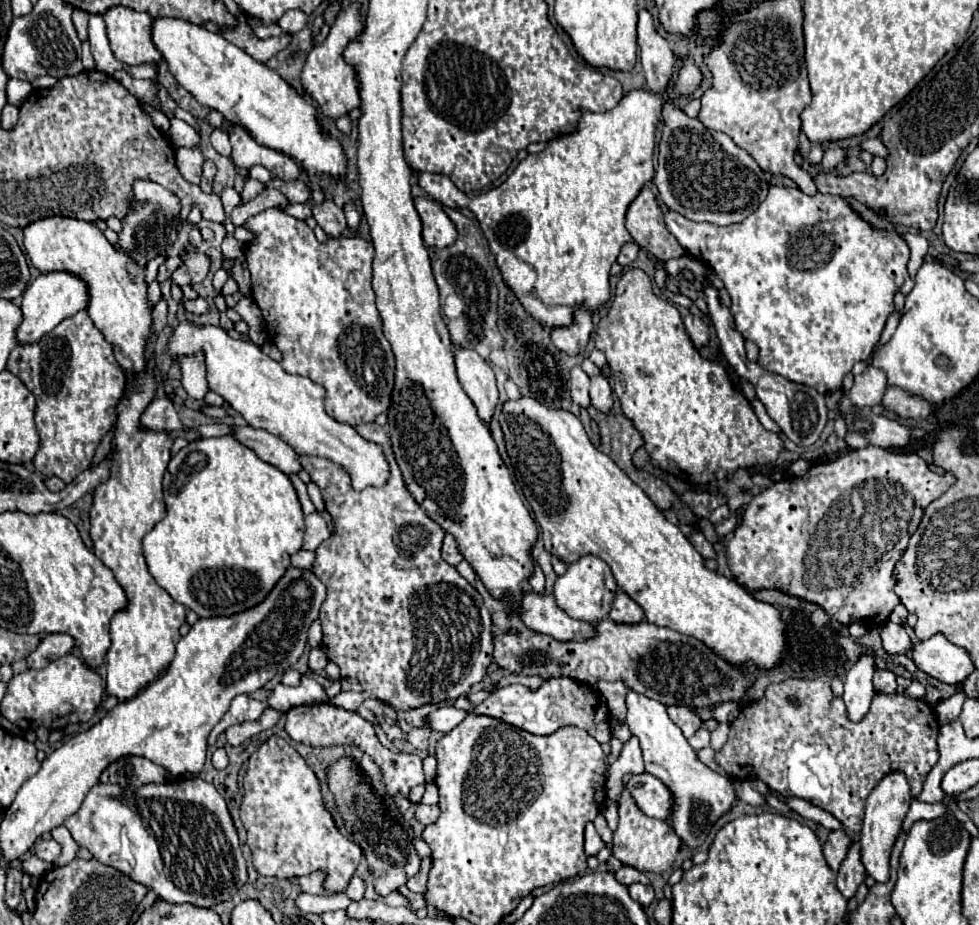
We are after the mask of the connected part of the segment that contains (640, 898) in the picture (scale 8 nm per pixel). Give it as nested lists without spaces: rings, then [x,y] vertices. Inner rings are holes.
[[[633,883],[633,885],[629,885],[629,895],[631,895],[637,903],[641,903],[643,907],[651,905],[651,901],[655,899],[653,887],[651,887],[651,885],[641,885],[641,883]]]

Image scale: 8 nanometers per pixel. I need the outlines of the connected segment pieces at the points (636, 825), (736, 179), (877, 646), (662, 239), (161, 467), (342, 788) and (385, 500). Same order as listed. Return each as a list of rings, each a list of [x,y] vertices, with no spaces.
[[[627,787],[617,799],[617,809],[619,809],[619,825],[617,831],[613,833],[613,855],[621,863],[635,867],[639,871],[653,871],[653,873],[667,871],[673,865],[681,847],[681,839],[675,835],[671,823],[647,817],[641,809],[637,809],[637,803]]]
[[[665,103],[663,123],[653,183],[669,209],[679,211],[691,221],[731,225],[743,221],[765,201],[769,189],[765,173],[747,151],[731,141],[731,137],[703,127],[699,119],[687,117],[673,103]]]
[[[759,589],[759,591],[751,591],[751,595],[755,599],[759,599],[759,601],[771,603],[781,613],[781,619],[787,625],[785,627],[787,649],[785,649],[785,655],[779,661],[779,665],[775,665],[773,669],[761,671],[757,675],[755,685],[747,693],[747,699],[759,699],[769,683],[781,683],[781,681],[787,681],[787,679],[793,679],[793,677],[799,677],[799,679],[823,679],[827,683],[831,683],[835,677],[841,677],[843,679],[843,675],[849,671],[849,667],[855,663],[855,659],[861,653],[873,655],[877,667],[889,669],[895,675],[901,675],[901,677],[907,677],[907,679],[913,679],[913,681],[919,679],[927,687],[925,701],[931,707],[935,707],[937,701],[949,699],[955,693],[955,687],[945,685],[945,683],[939,683],[937,679],[931,679],[929,675],[923,675],[923,671],[919,671],[915,667],[915,663],[911,663],[911,659],[907,655],[889,655],[889,653],[885,653],[883,643],[881,643],[881,635],[879,635],[879,629],[877,627],[869,629],[869,633],[865,637],[855,639],[855,637],[849,635],[849,629],[845,625],[841,625],[839,621],[835,621],[831,615],[827,615],[827,611],[823,607],[819,607],[815,603],[803,601],[799,597],[785,595],[785,593],[777,591],[777,589]]]
[[[645,187],[631,203],[625,227],[639,247],[647,249],[661,261],[679,259],[685,255],[679,241],[667,231],[663,211],[659,209],[659,203],[649,187]]]
[[[41,219],[39,223],[31,223],[31,227],[23,229],[25,233],[25,249],[35,269],[41,273],[55,273],[55,271],[67,271],[75,277],[79,277],[87,285],[89,303],[87,303],[87,315],[95,323],[95,327],[103,333],[105,341],[111,343],[113,355],[117,359],[117,365],[123,369],[127,377],[125,393],[119,399],[115,413],[115,435],[109,451],[111,459],[111,475],[107,481],[99,483],[93,489],[93,503],[89,509],[91,515],[91,541],[93,541],[93,553],[95,557],[113,571],[117,583],[127,593],[129,605],[127,609],[119,611],[111,621],[111,647],[107,651],[107,693],[119,697],[121,701],[133,699],[139,689],[147,687],[151,681],[157,679],[159,671],[165,669],[171,659],[175,657],[175,645],[181,639],[179,627],[185,623],[185,607],[171,599],[171,595],[157,585],[153,575],[149,573],[147,561],[143,557],[143,537],[165,517],[165,503],[161,493],[161,481],[167,463],[171,459],[171,445],[173,437],[167,431],[153,431],[141,425],[141,415],[147,409],[147,405],[153,401],[157,391],[157,377],[151,367],[151,363],[145,357],[149,337],[153,335],[153,305],[147,297],[147,281],[145,281],[145,267],[141,267],[129,253],[117,249],[111,245],[105,235],[93,225],[93,223],[79,223],[77,219]]]
[[[343,755],[339,757],[333,765],[329,765],[325,769],[327,773],[327,785],[329,791],[335,797],[335,805],[339,811],[341,821],[345,823],[347,831],[353,837],[353,843],[363,851],[369,871],[373,875],[373,889],[379,897],[385,897],[393,891],[397,891],[399,887],[403,887],[407,883],[409,877],[417,875],[419,865],[421,865],[421,857],[413,847],[413,837],[411,831],[405,829],[403,823],[397,823],[395,817],[389,815],[385,803],[381,801],[381,797],[375,793],[373,785],[367,781],[365,773],[361,771],[361,767],[357,765],[357,761],[351,755]]]
[[[361,423],[361,425],[355,425],[355,429],[363,439],[367,439],[371,443],[377,443],[383,449],[383,455],[385,455],[385,459],[389,463],[389,471],[391,471],[391,475],[389,475],[389,479],[385,481],[383,487],[367,487],[363,491],[355,491],[351,487],[349,473],[343,467],[339,467],[337,463],[333,463],[329,459],[311,457],[311,455],[299,455],[301,467],[311,475],[311,481],[321,489],[321,495],[325,499],[325,507],[327,507],[329,515],[333,517],[335,525],[337,525],[335,535],[329,537],[325,543],[321,543],[317,547],[317,557],[313,561],[313,573],[327,587],[327,599],[323,601],[321,611],[319,611],[319,621],[323,625],[323,643],[321,643],[321,647],[323,647],[325,655],[329,657],[329,661],[339,665],[343,677],[357,679],[369,699],[375,699],[375,701],[379,701],[379,703],[383,703],[383,705],[387,705],[387,707],[391,707],[395,711],[409,711],[409,709],[417,709],[421,705],[441,703],[441,701],[447,701],[447,699],[455,701],[457,697],[467,695],[475,683],[481,683],[483,677],[487,675],[489,665],[493,663],[493,623],[491,623],[491,613],[483,605],[483,599],[481,599],[479,591],[475,587],[471,587],[457,573],[455,567],[451,567],[449,563],[443,563],[443,559],[441,559],[441,541],[443,541],[445,533],[435,521],[431,521],[427,517],[427,513],[411,499],[409,491],[405,489],[405,483],[401,479],[401,471],[399,471],[397,461],[393,457],[391,443],[389,443],[389,437],[387,437],[385,429],[381,425],[377,425],[377,423]]]

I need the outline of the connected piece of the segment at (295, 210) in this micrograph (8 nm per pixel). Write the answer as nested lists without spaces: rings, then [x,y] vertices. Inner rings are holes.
[[[299,203],[299,205],[287,205],[287,213],[293,215],[293,217],[297,217],[297,219],[309,219],[311,217],[311,207],[303,205],[303,203]]]

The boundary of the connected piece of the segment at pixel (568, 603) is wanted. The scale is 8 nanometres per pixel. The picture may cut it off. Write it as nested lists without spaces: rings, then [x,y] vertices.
[[[581,555],[575,563],[567,565],[567,571],[557,577],[553,595],[557,605],[573,619],[583,619],[583,621],[601,621],[607,617],[613,597],[617,591],[617,583],[613,579],[611,569],[607,567],[605,561],[593,555]]]

